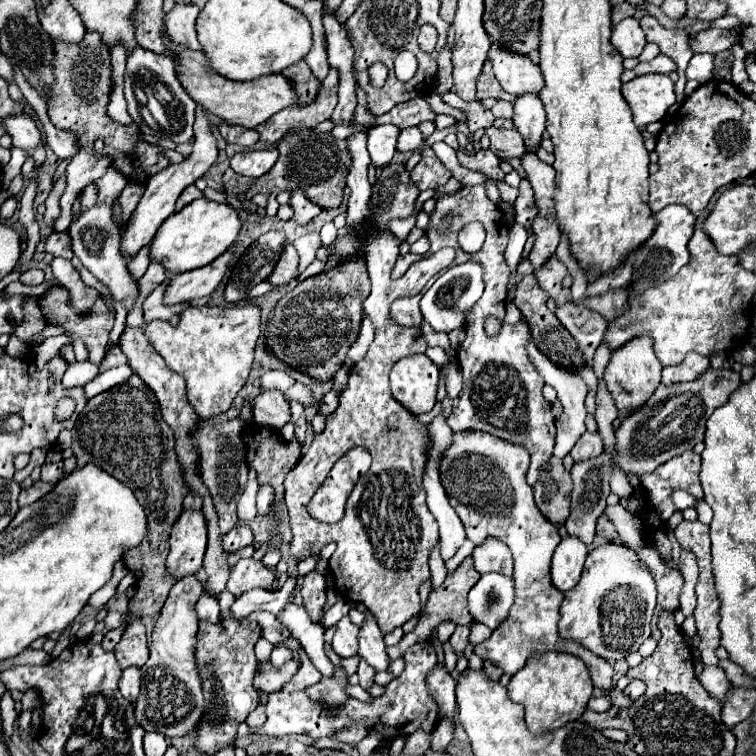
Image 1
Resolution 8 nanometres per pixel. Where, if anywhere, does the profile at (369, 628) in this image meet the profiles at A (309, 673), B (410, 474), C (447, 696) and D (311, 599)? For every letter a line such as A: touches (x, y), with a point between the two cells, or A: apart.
A: apart
B: touches (377, 624)
C: apart
D: apart

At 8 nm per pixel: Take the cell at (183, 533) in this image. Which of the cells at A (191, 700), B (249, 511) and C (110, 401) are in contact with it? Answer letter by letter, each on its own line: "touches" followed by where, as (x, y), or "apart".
A: touches (184, 576)
B: apart
C: touches (169, 547)

